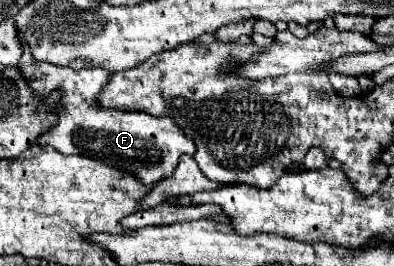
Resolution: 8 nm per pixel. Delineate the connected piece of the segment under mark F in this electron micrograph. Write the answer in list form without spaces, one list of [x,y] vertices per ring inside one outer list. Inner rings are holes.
[[[29,52],[21,58],[19,70],[25,72],[25,80],[39,96],[47,96],[53,90],[63,92],[65,112],[61,112],[61,120],[37,140],[39,144],[49,144],[59,150],[63,156],[89,156],[93,160],[101,160],[109,166],[125,168],[139,176],[145,184],[159,182],[173,174],[179,158],[183,154],[193,156],[193,142],[169,120],[169,116],[149,116],[143,112],[125,112],[103,108],[97,104],[97,98],[103,86],[109,82],[113,72],[103,68],[81,68],[73,70],[69,66],[55,66],[43,60],[35,60]]]

